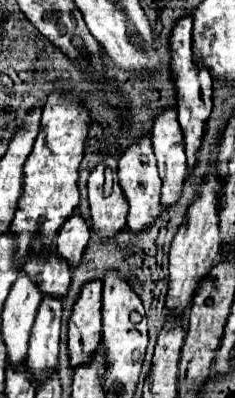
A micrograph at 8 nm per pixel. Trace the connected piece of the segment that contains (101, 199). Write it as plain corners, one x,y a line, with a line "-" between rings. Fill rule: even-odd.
107,154
103,162
99,162
89,174
87,188
89,188
89,206
91,206
91,226
101,236
115,236
117,230
125,226
129,206
117,178
113,178
111,182
111,192
105,190
105,184
107,184
105,168
115,170
117,156

